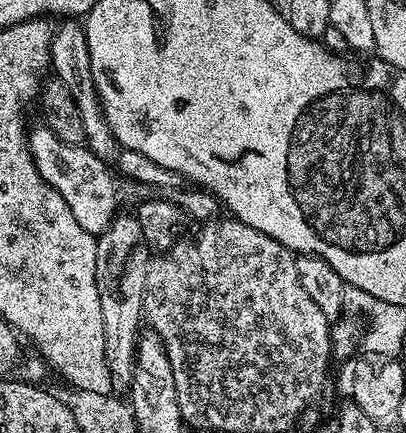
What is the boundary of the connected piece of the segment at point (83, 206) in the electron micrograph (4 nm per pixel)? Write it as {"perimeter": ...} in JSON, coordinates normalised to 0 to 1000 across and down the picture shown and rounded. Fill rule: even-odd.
{"perimeter":[[[113,286],[76,291],[67,305],[67,330],[86,372],[91,397],[111,425],[121,425],[145,446],[150,462],[170,471],[170,490],[180,490],[190,517],[209,527],[209,536],[241,545],[268,527],[268,517],[296,492],[293,420],[286,395],[264,386],[266,376],[244,365],[212,335],[172,337],[128,305]]]}

